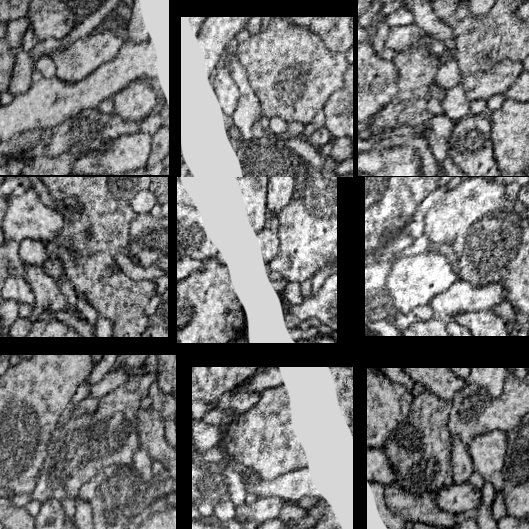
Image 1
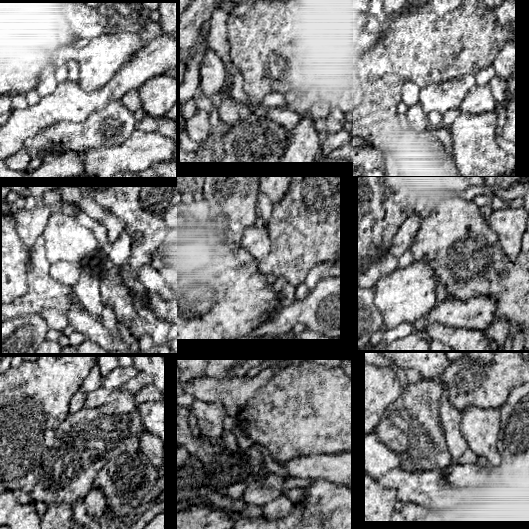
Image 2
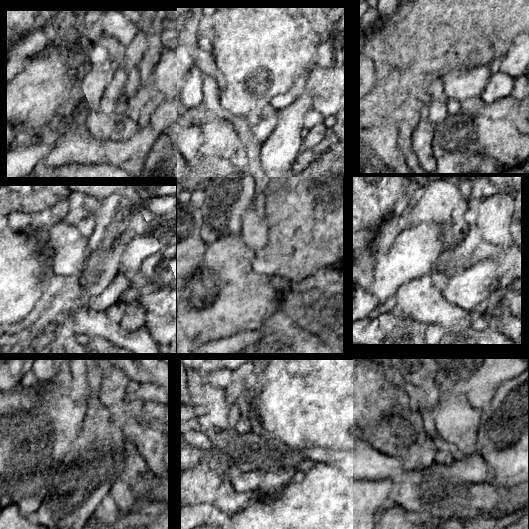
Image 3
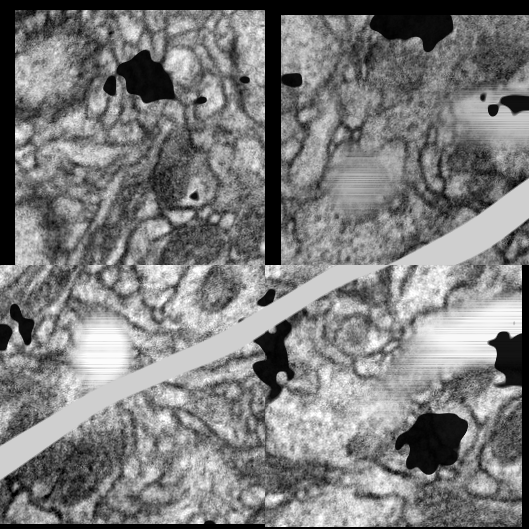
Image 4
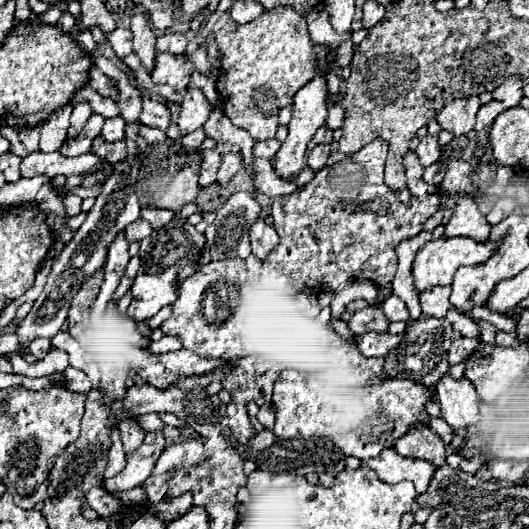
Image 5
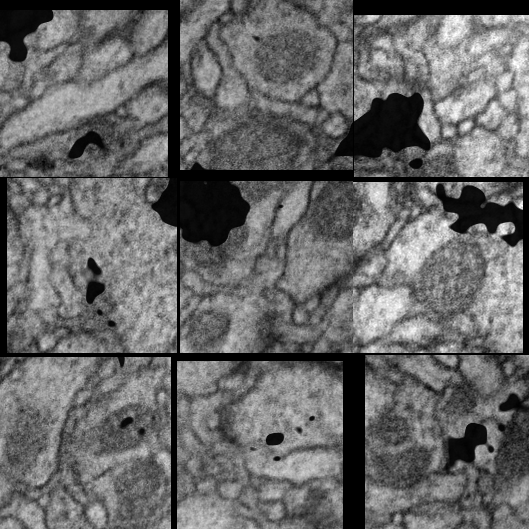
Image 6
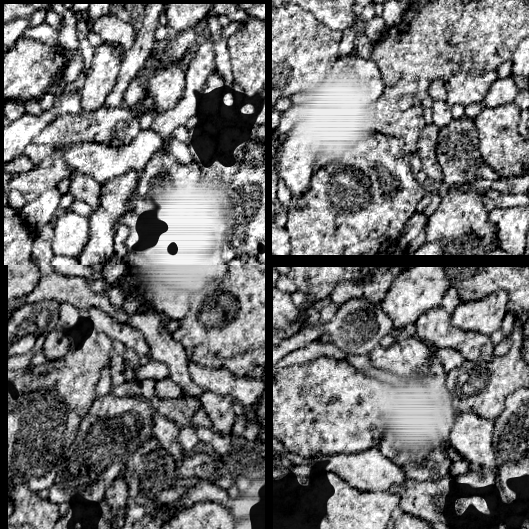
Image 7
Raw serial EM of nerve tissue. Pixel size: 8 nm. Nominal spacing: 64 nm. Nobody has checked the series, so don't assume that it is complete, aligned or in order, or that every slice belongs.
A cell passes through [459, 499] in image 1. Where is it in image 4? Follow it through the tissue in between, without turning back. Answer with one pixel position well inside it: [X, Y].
[482, 484]

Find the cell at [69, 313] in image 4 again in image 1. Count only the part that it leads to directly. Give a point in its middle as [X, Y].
[16, 289]

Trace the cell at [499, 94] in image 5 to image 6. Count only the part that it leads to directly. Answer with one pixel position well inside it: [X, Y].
[517, 63]

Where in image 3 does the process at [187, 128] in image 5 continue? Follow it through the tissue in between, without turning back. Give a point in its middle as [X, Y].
[192, 93]

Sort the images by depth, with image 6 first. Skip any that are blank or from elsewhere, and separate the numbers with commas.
6, 1, 2, 7, 3, 4, 5

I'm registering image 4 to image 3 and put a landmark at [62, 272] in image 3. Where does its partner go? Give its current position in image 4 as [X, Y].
[66, 247]

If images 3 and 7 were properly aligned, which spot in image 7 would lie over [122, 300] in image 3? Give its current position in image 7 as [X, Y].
[126, 277]

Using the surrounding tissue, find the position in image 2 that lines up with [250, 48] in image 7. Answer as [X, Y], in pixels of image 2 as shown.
[251, 30]

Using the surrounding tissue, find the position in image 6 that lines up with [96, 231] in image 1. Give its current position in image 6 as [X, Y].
[133, 240]

